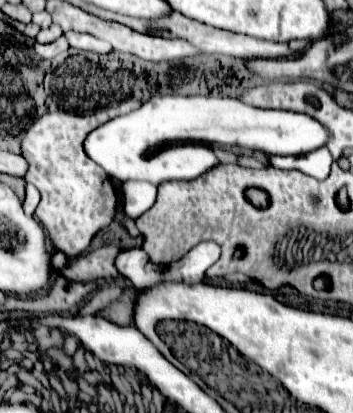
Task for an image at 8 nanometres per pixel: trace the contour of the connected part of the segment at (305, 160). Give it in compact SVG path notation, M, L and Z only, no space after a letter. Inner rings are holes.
M324 146L318 150L312 150L310 154L302 154L302 156L270 156L270 164L274 168L300 170L308 176L318 178L318 180L324 180L330 174L332 162L334 160Z

